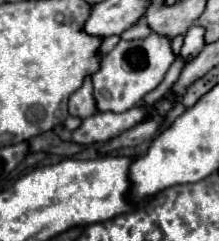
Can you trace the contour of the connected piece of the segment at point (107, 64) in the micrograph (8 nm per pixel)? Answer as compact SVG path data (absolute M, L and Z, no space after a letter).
M154 31L144 39L132 39L132 41L120 39L120 43L106 57L102 57L100 69L92 75L96 109L120 113L142 101L146 93L154 91L162 83L166 71L176 59L170 43L172 43L170 37Z

